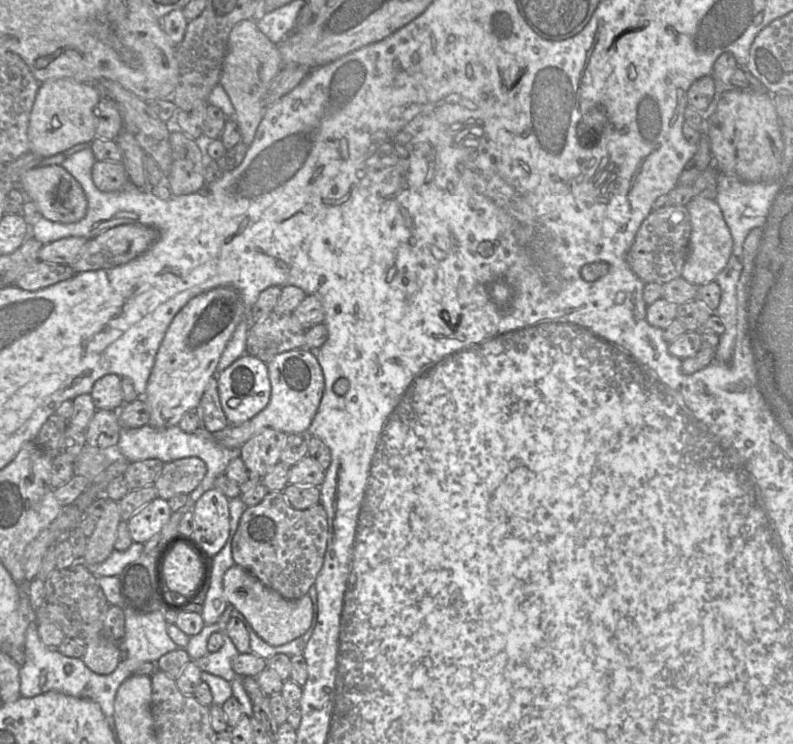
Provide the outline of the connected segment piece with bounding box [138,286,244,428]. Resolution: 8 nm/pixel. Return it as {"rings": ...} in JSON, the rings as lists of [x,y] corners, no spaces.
{"rings":[[[217,287],[190,299],[174,316],[160,343],[146,391],[142,398],[149,409],[148,425],[155,428],[177,426],[181,418],[195,410],[212,378],[217,377],[217,365],[221,355],[244,317],[244,305],[238,292],[231,287]]]}

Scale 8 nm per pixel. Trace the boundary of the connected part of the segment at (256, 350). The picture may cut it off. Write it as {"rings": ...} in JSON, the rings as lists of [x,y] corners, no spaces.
{"rings":[[[271,313],[267,318],[250,326],[246,339],[246,353],[267,363],[274,356],[295,349],[304,349],[306,330],[291,314]]]}

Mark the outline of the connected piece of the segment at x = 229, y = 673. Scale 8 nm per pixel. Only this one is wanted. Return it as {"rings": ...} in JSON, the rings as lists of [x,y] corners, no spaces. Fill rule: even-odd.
{"rings":[[[223,632],[223,645],[216,652],[209,652],[207,655],[195,661],[196,665],[203,672],[208,672],[221,677],[229,682],[239,677],[232,668],[233,660],[240,654],[229,636]]]}

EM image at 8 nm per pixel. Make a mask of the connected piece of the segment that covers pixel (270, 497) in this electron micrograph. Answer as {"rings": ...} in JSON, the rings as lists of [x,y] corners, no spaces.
{"rings":[[[268,492],[260,503],[258,503],[255,506],[246,507],[245,511],[241,515],[238,528],[232,539],[232,557],[235,565],[238,565],[249,571],[251,574],[257,577],[266,587],[276,591],[287,600],[294,600],[306,595],[308,593],[309,588],[315,583],[317,575],[321,570],[324,561],[327,541],[328,541],[327,514],[321,504],[313,505],[312,507],[304,510],[297,510],[294,509],[287,502],[282,492]]]}

